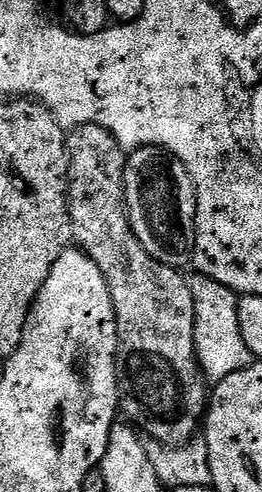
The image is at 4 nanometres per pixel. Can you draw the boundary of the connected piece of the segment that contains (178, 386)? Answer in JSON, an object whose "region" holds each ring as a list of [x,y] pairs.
{"region":[[[89,123],[83,127],[73,128],[69,132],[66,141],[66,150],[70,153],[70,177],[68,180],[68,190],[70,192],[70,225],[72,228],[72,239],[81,250],[86,252],[90,259],[96,261],[100,273],[104,273],[104,281],[110,290],[110,296],[114,302],[114,312],[118,322],[118,357],[121,362],[118,364],[118,381],[120,384],[120,395],[134,406],[134,411],[138,415],[143,415],[147,419],[146,427],[150,430],[149,438],[163,445],[185,445],[199,434],[200,424],[203,422],[208,406],[208,382],[203,375],[201,365],[198,363],[197,353],[194,351],[194,301],[192,289],[187,283],[187,276],[179,268],[169,267],[160,261],[156,261],[140,245],[136,233],[130,224],[130,217],[126,209],[126,186],[124,185],[124,169],[126,168],[127,152],[122,150],[121,145],[112,137],[108,129],[104,129],[95,123]]]}

